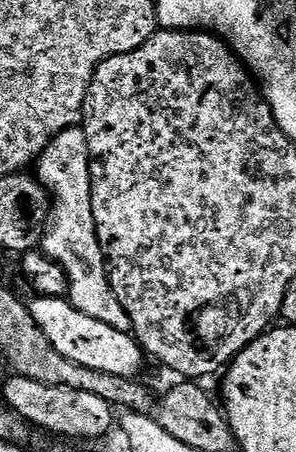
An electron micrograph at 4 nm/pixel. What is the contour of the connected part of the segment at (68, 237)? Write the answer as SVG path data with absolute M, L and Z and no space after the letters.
M75 126L54 136L35 160L35 167L35 178L51 198L50 218L42 231L42 250L66 273L68 302L86 313L86 317L94 317L94 321L103 321L119 331L131 332L132 322L110 285L108 268L98 241L92 208L92 165L83 130Z

